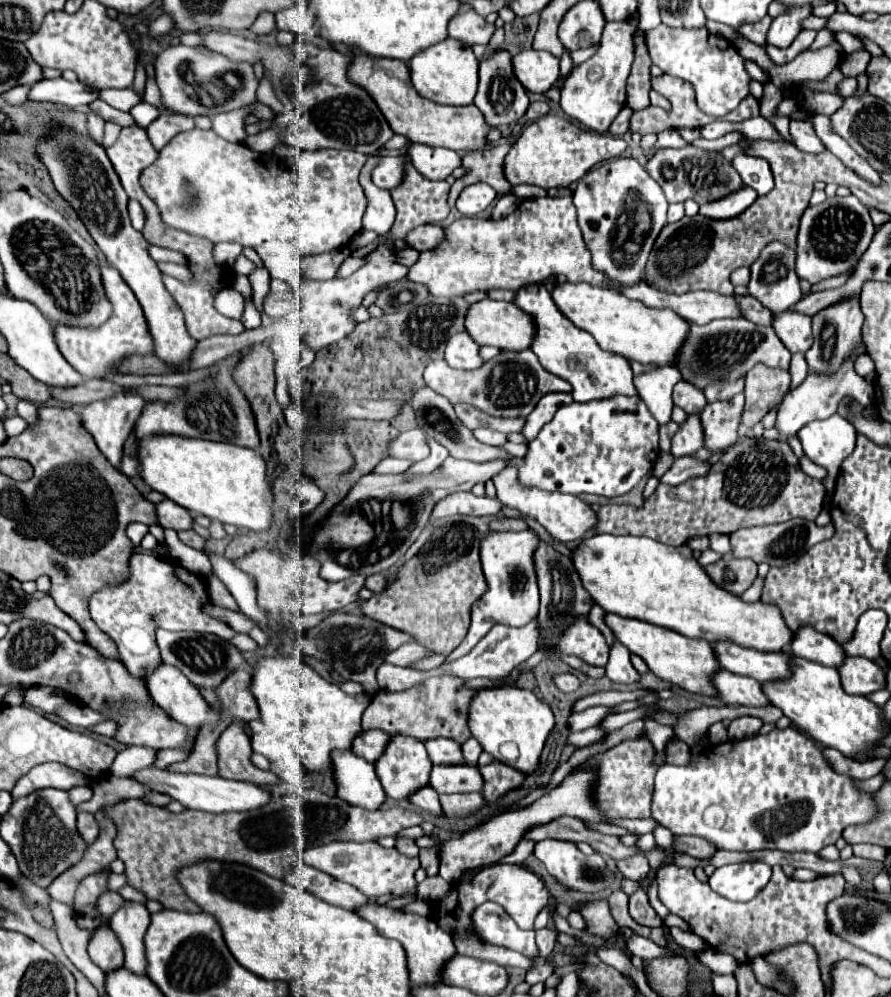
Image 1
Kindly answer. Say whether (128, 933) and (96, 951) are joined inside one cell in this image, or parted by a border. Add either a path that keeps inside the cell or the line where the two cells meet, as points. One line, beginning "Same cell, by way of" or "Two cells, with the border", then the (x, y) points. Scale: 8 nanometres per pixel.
Two cells, with the border (109, 925), (123, 944), (125, 952), (124, 966)

